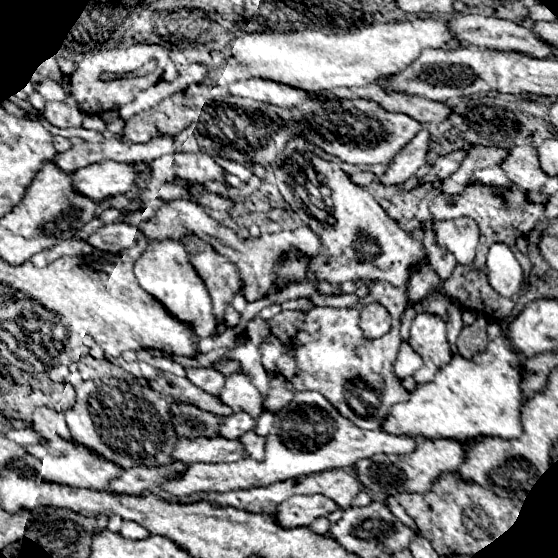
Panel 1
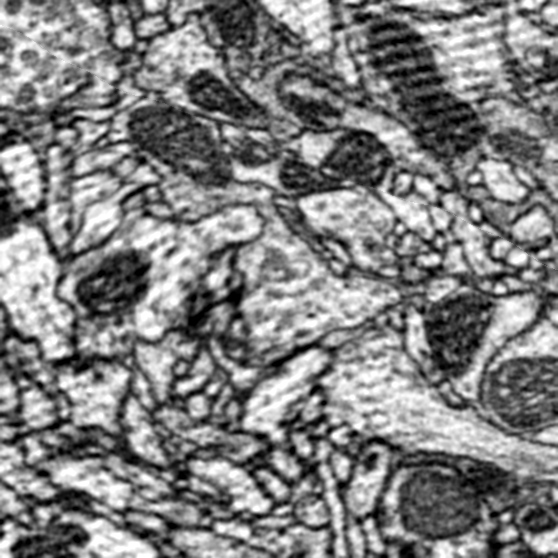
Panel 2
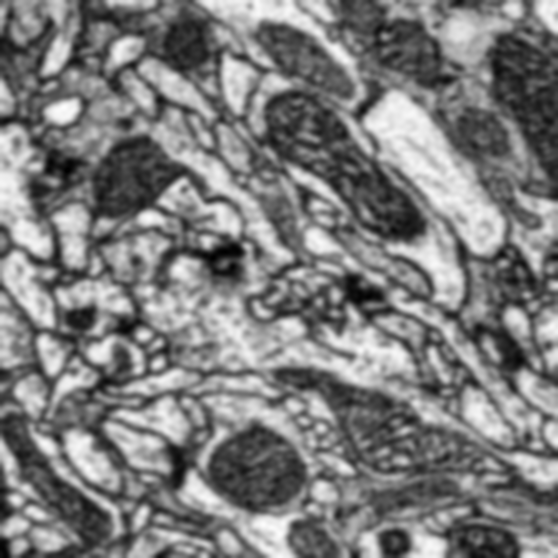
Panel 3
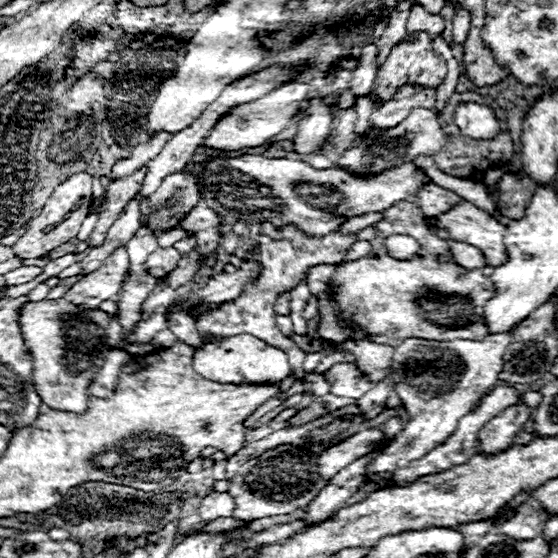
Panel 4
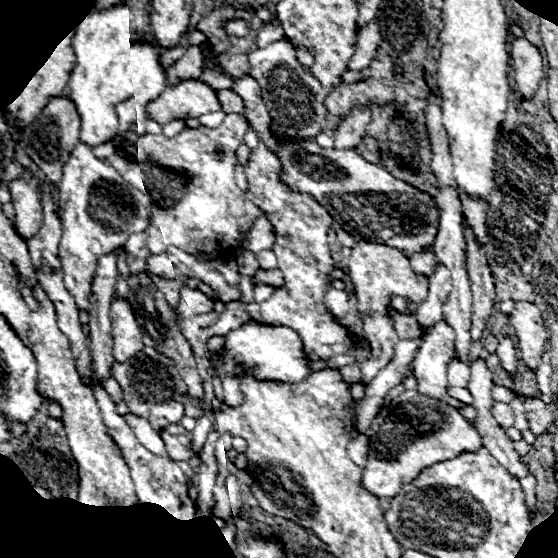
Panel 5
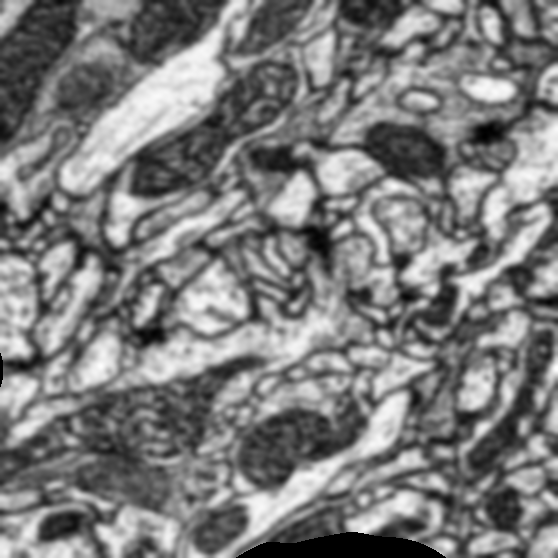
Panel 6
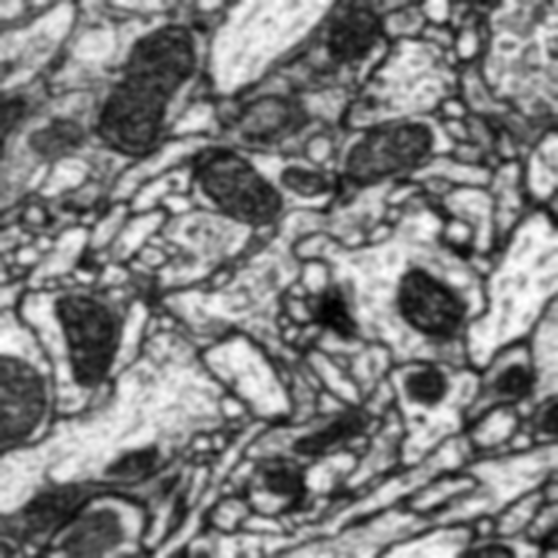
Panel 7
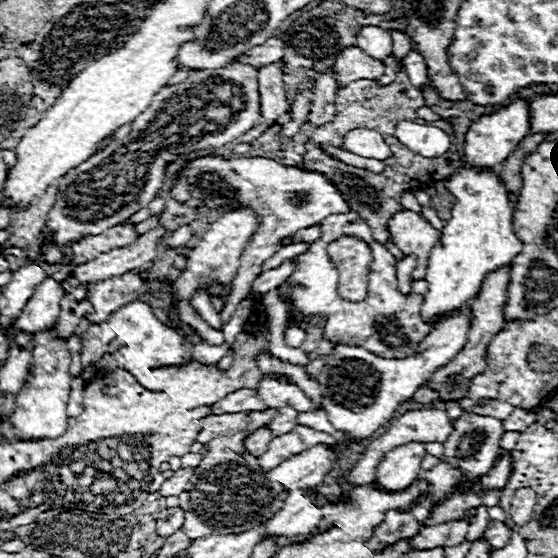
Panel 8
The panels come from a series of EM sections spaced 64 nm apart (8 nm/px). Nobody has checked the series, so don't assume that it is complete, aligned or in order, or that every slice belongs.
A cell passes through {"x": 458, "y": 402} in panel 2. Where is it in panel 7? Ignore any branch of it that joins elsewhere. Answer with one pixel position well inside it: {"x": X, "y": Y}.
{"x": 102, "y": 394}

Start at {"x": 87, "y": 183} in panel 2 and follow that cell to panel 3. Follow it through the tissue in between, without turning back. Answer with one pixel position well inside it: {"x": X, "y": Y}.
{"x": 73, "y": 222}

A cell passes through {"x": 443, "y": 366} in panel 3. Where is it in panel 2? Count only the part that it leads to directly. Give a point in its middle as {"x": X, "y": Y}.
{"x": 358, "y": 220}

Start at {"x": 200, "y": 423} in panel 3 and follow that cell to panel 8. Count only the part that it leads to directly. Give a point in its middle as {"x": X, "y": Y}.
{"x": 287, "y": 419}

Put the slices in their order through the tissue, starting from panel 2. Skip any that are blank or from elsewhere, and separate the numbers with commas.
2, 7, 5, 4, 1, 8, 6, 3

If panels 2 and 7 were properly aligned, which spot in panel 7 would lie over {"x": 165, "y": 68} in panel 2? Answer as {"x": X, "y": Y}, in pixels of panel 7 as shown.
{"x": 425, "y": 73}

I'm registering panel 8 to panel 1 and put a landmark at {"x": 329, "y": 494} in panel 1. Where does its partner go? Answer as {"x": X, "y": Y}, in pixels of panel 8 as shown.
{"x": 420, "y": 434}

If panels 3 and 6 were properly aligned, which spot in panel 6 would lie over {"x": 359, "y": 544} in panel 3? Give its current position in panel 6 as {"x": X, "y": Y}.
{"x": 177, "y": 530}

